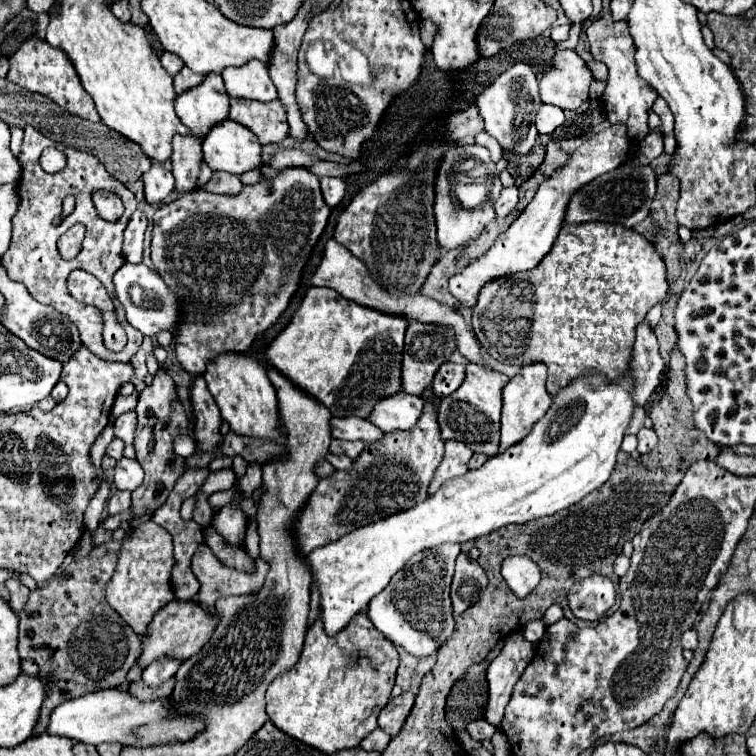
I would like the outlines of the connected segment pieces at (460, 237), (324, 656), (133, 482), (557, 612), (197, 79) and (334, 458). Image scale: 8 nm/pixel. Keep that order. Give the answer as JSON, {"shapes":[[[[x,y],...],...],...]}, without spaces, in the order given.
{"shapes":[[[[459,145],[443,157],[437,177],[437,203],[435,203],[435,223],[439,247],[445,251],[465,253],[469,243],[485,231],[485,227],[497,219],[493,213],[493,201],[499,197],[503,185],[489,151],[479,145]]],[[[321,609],[317,611],[315,623],[309,627],[303,653],[293,667],[293,671],[277,677],[267,689],[267,715],[269,719],[287,735],[331,755],[339,749],[357,747],[363,737],[377,729],[377,715],[391,697],[395,685],[395,671],[399,667],[399,653],[393,643],[389,643],[369,621],[367,613],[357,613],[353,621],[341,629],[335,637],[329,637],[323,629]]],[[[119,459],[115,465],[115,475],[113,475],[113,483],[117,489],[127,489],[133,491],[143,483],[143,469],[135,459]]],[[[553,604],[545,611],[542,620],[546,626],[549,626],[563,617],[564,613],[560,605]]],[[[181,69],[177,75],[175,75],[175,79],[173,79],[173,87],[175,87],[175,93],[181,93],[181,91],[185,91],[185,89],[191,89],[191,87],[195,87],[195,85],[199,85],[203,81],[203,77],[199,75],[199,73],[193,73],[191,69]]],[[[329,453],[329,463],[335,467],[335,469],[339,469],[339,471],[345,471],[345,469],[351,469],[353,467],[353,459],[349,459],[349,457],[345,457],[345,455],[331,455]]]]}

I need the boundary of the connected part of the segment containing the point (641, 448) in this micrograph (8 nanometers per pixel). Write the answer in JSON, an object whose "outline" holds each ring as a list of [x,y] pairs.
{"outline":[[[641,429],[641,431],[637,433],[637,441],[639,441],[637,451],[643,455],[643,453],[647,453],[647,451],[655,449],[659,439],[657,439],[657,433],[655,433],[653,429]]]}

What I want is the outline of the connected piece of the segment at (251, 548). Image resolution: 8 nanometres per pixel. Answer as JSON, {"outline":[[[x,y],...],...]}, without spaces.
{"outline":[[[256,519],[249,520],[249,526],[246,532],[245,546],[247,547],[248,555],[255,561],[255,557],[259,555],[259,535],[257,532]]]}

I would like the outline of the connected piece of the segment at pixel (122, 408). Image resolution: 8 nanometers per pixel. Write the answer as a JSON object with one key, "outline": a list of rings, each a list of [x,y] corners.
{"outline":[[[133,393],[133,395],[119,395],[117,399],[115,399],[115,405],[113,405],[113,417],[119,417],[121,413],[125,413],[125,411],[129,411],[129,409],[135,409],[135,405],[137,405],[137,393]]]}

